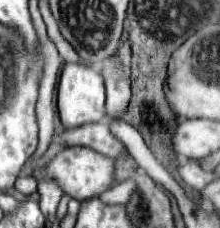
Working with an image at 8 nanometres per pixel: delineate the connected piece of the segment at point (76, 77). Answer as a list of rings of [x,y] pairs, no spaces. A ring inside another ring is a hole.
[[[65,63],[57,87],[57,107],[65,129],[103,121],[105,117],[103,77],[87,65]]]

